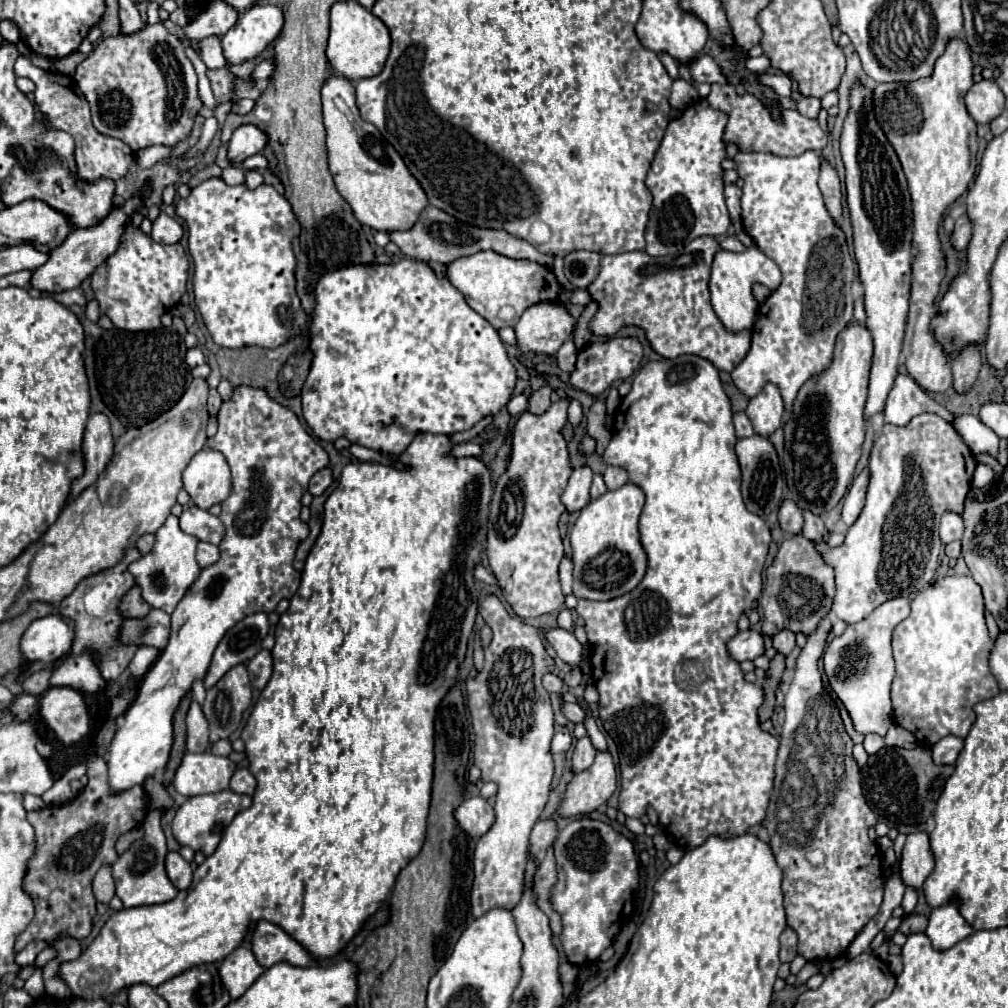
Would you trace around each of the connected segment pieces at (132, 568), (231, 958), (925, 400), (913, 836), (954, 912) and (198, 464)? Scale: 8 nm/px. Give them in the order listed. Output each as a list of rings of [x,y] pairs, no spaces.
[[[170,515],[164,525],[154,533],[156,543],[150,553],[142,555],[138,561],[128,565],[128,571],[134,575],[136,585],[142,589],[142,599],[150,607],[164,609],[166,613],[172,613],[178,601],[184,597],[186,589],[192,585],[192,581],[198,577],[200,567],[196,563],[196,545],[198,539],[184,533],[178,525],[178,517]]]
[[[236,947],[230,955],[224,957],[218,967],[218,975],[232,999],[242,997],[262,973],[264,967],[258,965],[254,953],[250,953],[250,949],[246,947]]]
[[[898,375],[894,381],[894,389],[890,391],[886,401],[884,421],[902,427],[920,413],[936,413],[946,421],[952,421],[952,413],[946,407],[938,405],[926,391],[922,391],[910,375]]]
[[[924,831],[910,833],[906,837],[900,869],[902,869],[902,881],[906,885],[914,889],[922,889],[922,881],[934,869],[934,855],[928,843],[928,835]]]
[[[950,901],[946,907],[938,907],[932,911],[928,929],[924,933],[928,933],[932,949],[946,951],[958,941],[972,935],[972,929],[970,925],[966,925],[966,919],[960,915],[958,901]]]
[[[204,447],[198,451],[184,471],[184,489],[200,509],[210,509],[230,495],[232,475],[220,451]]]

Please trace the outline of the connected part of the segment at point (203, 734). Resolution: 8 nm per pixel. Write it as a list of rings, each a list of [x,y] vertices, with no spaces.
[[[192,701],[188,715],[186,715],[186,729],[188,729],[188,739],[186,739],[186,749],[192,753],[202,753],[208,749],[208,721],[196,701]]]

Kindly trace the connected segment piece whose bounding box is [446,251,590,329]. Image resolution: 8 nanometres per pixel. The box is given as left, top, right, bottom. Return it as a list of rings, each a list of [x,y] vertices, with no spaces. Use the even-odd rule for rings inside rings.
[[[482,251],[470,257],[462,257],[454,263],[448,265],[448,279],[452,281],[454,287],[460,289],[460,293],[466,297],[466,303],[480,313],[492,327],[502,329],[502,327],[512,327],[518,323],[520,315],[542,301],[548,303],[562,303],[562,305],[588,305],[590,295],[586,289],[574,289],[568,291],[552,273],[550,267],[544,265],[544,275],[542,275],[542,265],[528,261],[528,259],[508,259],[498,253]],[[504,307],[512,309],[510,319],[502,319],[500,311]]]

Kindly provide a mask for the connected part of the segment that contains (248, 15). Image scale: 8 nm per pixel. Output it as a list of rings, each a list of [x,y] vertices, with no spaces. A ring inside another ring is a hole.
[[[254,5],[240,11],[238,23],[222,37],[226,61],[236,65],[254,59],[280,35],[282,25],[284,15],[278,5]]]

